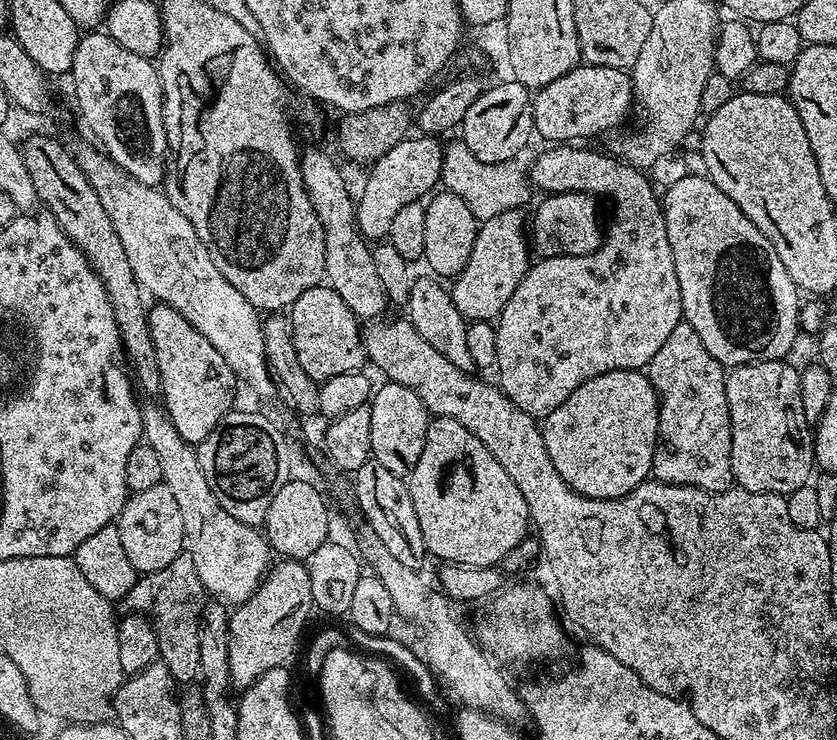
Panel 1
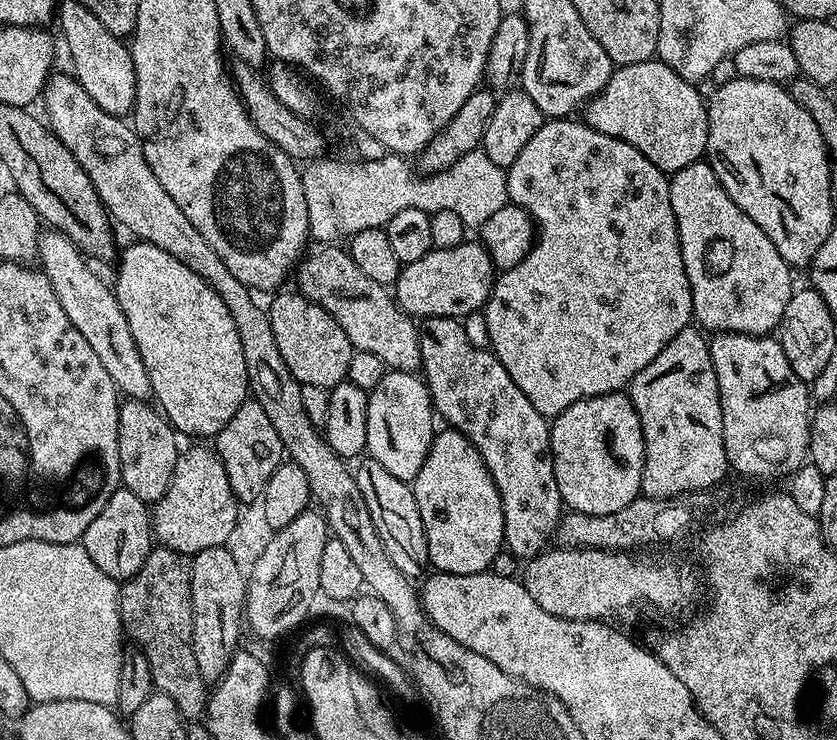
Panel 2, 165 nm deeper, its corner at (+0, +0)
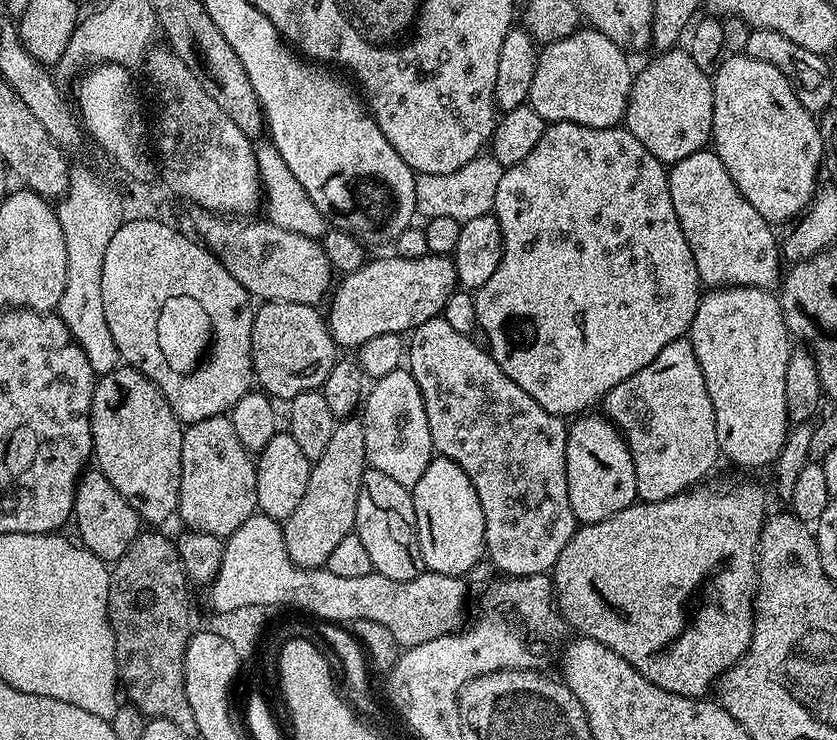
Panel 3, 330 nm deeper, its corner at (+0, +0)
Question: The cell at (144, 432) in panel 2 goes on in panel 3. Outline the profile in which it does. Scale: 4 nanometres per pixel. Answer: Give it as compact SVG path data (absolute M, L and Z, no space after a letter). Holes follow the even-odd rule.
M117 366L114 370L103 373L96 381L96 389L94 390L94 398L92 399L92 409L90 410L90 422L92 423L92 454L94 457L95 467L102 473L106 474L106 478L110 478L110 486L114 486L114 490L118 490L118 494L122 494L122 498L126 498L126 502L130 502L130 506L134 506L134 510L141 518L141 521L148 526L164 526L168 519L177 515L180 507L180 487L182 486L182 434L185 425L180 423L180 419L174 414L174 410L170 410L170 402L166 402L164 395L158 390L158 386L154 386L154 382L150 382L150 378L146 378L137 368L127 366Z

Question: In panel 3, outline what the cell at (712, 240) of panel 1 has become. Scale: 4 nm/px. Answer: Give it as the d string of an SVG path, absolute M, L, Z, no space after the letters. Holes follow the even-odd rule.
M715 151L695 152L671 165L668 185L670 202L674 202L674 214L678 214L682 234L686 234L690 254L694 254L701 285L772 290L781 283L782 248L778 236L776 240L772 233L773 225L742 198L738 186L734 186L734 178L730 178Z

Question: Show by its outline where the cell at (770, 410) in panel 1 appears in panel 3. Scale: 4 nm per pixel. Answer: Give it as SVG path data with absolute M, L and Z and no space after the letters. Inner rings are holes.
M713 287L700 297L700 305L690 329L690 339L698 358L698 366L702 366L702 378L706 378L710 402L714 406L721 457L725 461L733 460L744 468L771 465L784 449L790 427L785 389L790 333L784 325L779 299L766 288Z

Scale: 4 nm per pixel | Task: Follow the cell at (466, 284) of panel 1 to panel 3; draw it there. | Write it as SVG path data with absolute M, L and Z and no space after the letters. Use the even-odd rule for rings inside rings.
M389 254L381 260L369 259L362 270L347 273L341 280L344 281L339 281L331 293L326 319L337 345L352 350L359 350L362 342L370 342L378 334L408 334L422 322L437 319L443 313L446 298L458 290L451 255L402 258Z

